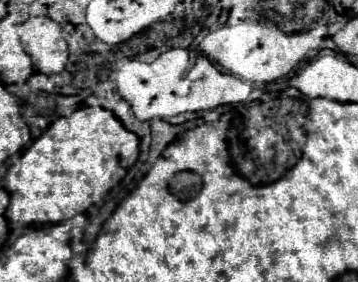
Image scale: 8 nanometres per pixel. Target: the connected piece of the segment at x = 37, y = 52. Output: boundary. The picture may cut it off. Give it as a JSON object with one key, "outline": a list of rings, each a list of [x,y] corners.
{"outline":[[[28,17],[22,25],[20,39],[36,71],[44,75],[58,75],[64,69],[68,45],[62,37],[60,25],[50,17]]]}

